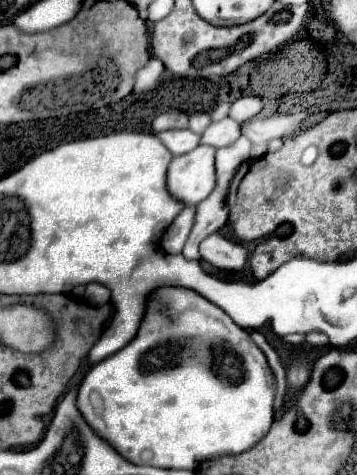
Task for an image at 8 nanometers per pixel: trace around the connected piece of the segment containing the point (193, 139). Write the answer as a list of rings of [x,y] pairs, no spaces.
[[[167,130],[167,132],[159,132],[157,138],[169,148],[169,152],[173,156],[191,152],[201,142],[201,136],[195,132],[189,132],[189,130]]]

